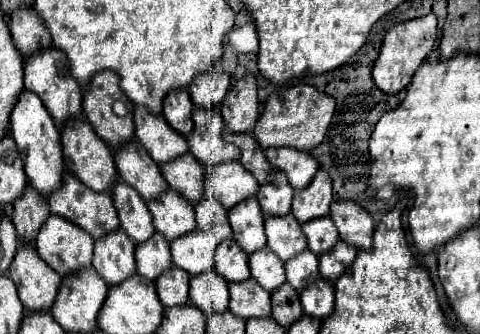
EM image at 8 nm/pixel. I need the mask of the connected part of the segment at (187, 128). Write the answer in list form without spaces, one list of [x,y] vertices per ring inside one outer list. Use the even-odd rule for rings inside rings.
[[[173,89],[171,93],[167,93],[163,101],[163,117],[181,135],[189,135],[193,131],[191,109],[193,109],[193,101],[187,89]]]

